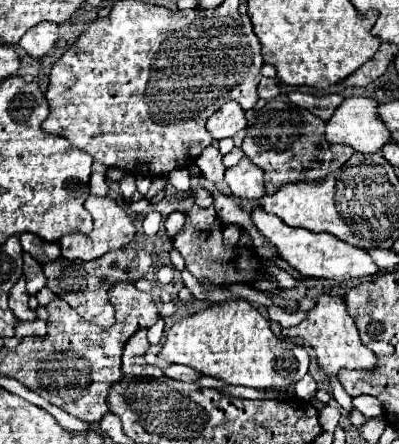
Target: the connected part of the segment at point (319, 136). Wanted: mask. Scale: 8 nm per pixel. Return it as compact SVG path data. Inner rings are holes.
M268 104L262 110L248 112L248 128L242 150L256 166L264 170L266 194L274 194L290 182L322 180L330 172L344 166L354 150L346 144L330 144L324 130L326 122L322 118L316 118L310 110L294 104L278 110Z

